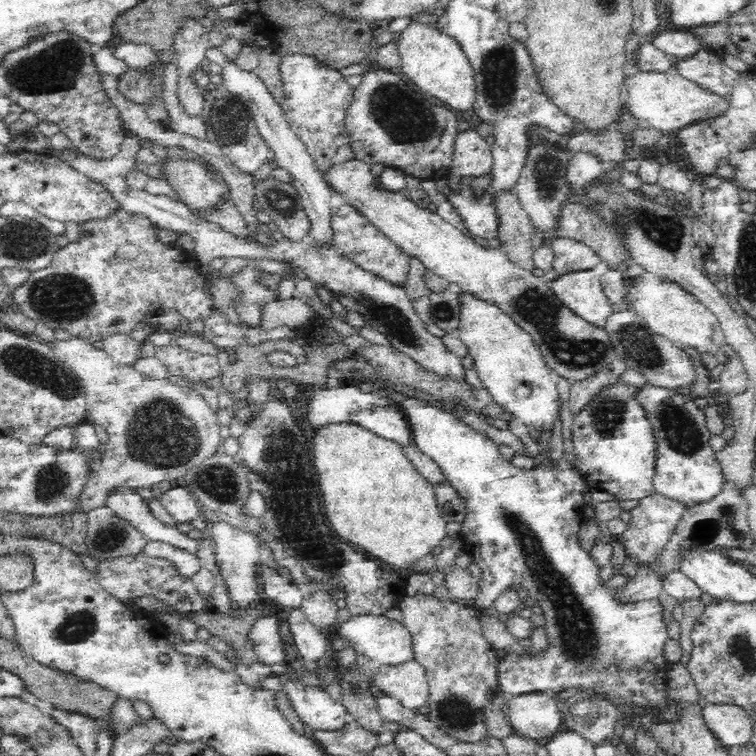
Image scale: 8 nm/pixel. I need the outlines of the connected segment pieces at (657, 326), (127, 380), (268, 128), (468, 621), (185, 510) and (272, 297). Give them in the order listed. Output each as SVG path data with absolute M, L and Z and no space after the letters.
M646 272L628 282L626 294L628 296L625 295L625 298L630 298L634 302L638 300L638 304L646 308L648 314L646 320L650 322L650 330L672 342L673 346L684 351L691 348L699 353L716 356L726 345L726 338L718 317L706 305L700 303L696 296L682 289L680 284L672 283L655 273Z
M72 336L70 340L54 340L49 346L56 359L66 364L84 385L91 423L104 427L109 436L105 443L106 450L97 456L95 473L84 484L80 498L76 500L74 511L77 513L88 514L91 510L106 505L108 490L116 486L151 488L162 480L174 482L182 478L187 470L216 454L217 447L222 443L221 426L214 406L200 393L196 393L194 387L190 390L190 386L182 388L181 385L170 384L168 380L154 380L140 374L133 366L115 364L103 349L94 348L92 343L82 338Z
M210 48L207 53L207 59L211 62L215 62L221 67L221 77L223 79L223 86L230 93L235 93L240 96L240 100L249 106L252 111L254 122L260 131L261 136L271 148L274 159L277 161L277 165L284 170L287 170L291 175L291 185L296 188L300 203L310 219L310 228L308 228L307 239L316 243L316 245L324 247L333 246L334 231L331 225L331 212L330 197L332 191L322 175L318 170L315 162L312 160L310 153L306 150L306 145L297 137L295 132L292 132L290 125L285 117L284 109L281 107L281 103L275 99L268 92L268 87L264 85L264 82L255 74L254 71L246 72L234 61L224 58L222 51L219 48Z
M433 594L404 595L398 603L403 619L401 623L411 632L413 638L414 660L423 665L427 672L429 697L425 706L427 717L432 722L462 742L478 742L488 731L484 723L482 708L493 699L500 699L498 684L498 664L500 657L496 648L482 634L479 611L467 603L457 600L442 600Z
M173 486L158 499L177 522L191 522L203 511L191 489L184 486Z
M246 266L229 277L237 292L233 299L233 308L237 311L242 325L246 327L261 327L264 306L270 302L282 302L278 298L278 289L272 290L264 285L262 277L266 274L258 268Z

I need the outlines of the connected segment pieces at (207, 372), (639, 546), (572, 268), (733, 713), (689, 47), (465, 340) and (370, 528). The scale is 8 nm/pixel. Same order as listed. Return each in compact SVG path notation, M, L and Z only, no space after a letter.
M173 343L156 347L155 350L155 358L164 364L169 376L185 377L196 385L223 375L224 369L214 355L188 351Z
M652 493L646 498L640 499L639 503L630 510L631 519L627 529L619 536L625 542L623 550L628 557L640 563L652 563L661 554L660 548L666 544L670 534L674 532L676 522L682 518L682 512L687 508L680 503L662 496L660 493Z
M557 238L551 242L554 251L553 268L558 275L588 271L600 262L600 255L583 242Z
M706 703L703 719L711 733L724 746L742 746L751 743L754 720L738 704Z
M666 30L650 39L664 54L668 54L678 62L694 56L700 49L706 48L701 38L692 34L691 30Z
M457 291L460 300L459 327L455 335L468 348L468 364L477 371L483 385L488 389L491 397L504 411L514 416L514 420L526 426L540 427L542 431L552 430L556 418L559 416L557 377L553 375L544 361L541 347L536 344L530 334L520 327L504 310L490 301L474 297L472 293Z
M340 421L333 422L333 424L326 424L319 428L318 434L316 434L316 438L314 438L314 450L312 450L312 455L314 468L318 468L316 477L318 479L319 488L322 488L322 494L324 494L322 497L322 502L324 502L324 514L326 520L332 522L330 526L338 532L340 540L350 542L351 545L358 544L356 547L368 554L370 558L380 561L382 564L394 570L401 570L402 572L408 573L411 571L416 561L422 559L425 555L431 554L435 546L440 545L442 540L448 538L446 534L447 520L440 513L434 484L428 482L428 480L416 470L413 462L408 460L406 452L403 451L403 445L398 444L394 440L388 440L382 436L378 436L375 432L364 428L362 425L352 423L351 421Z

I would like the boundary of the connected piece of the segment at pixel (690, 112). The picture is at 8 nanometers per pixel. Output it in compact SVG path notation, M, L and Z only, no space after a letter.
M635 68L628 72L625 85L628 86L628 98L624 109L638 118L642 124L660 130L668 136L693 124L715 119L723 115L729 107L724 97L687 80L675 68L666 72L644 72Z

